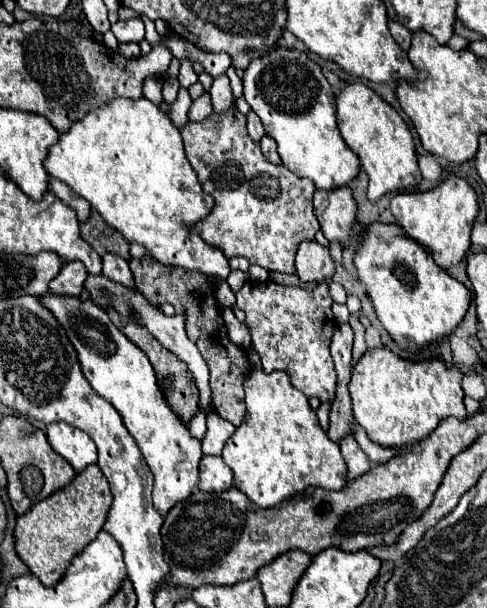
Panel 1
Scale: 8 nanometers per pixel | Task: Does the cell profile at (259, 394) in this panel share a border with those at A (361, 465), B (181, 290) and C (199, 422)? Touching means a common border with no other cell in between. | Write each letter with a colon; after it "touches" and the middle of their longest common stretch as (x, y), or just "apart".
A: touches (344, 461)
B: touches (244, 398)
C: apart

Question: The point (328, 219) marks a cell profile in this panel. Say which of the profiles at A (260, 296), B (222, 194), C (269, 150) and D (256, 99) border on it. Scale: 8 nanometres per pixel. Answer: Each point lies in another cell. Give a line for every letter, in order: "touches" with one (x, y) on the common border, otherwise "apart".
A: apart
B: touches (314, 211)
C: apart
D: touches (331, 189)

